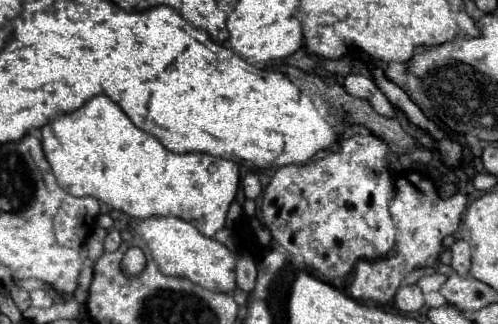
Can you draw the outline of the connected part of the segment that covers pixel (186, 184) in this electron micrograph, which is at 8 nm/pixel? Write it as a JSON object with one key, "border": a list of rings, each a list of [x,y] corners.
{"border":[[[96,95],[84,103],[78,111],[60,115],[42,127],[42,145],[52,173],[62,189],[76,197],[92,195],[112,209],[124,211],[134,219],[148,219],[158,215],[174,215],[192,223],[202,235],[214,237],[224,227],[230,203],[236,197],[240,185],[238,163],[212,157],[206,153],[172,153],[154,135],[138,129],[128,115],[106,95]]]}

